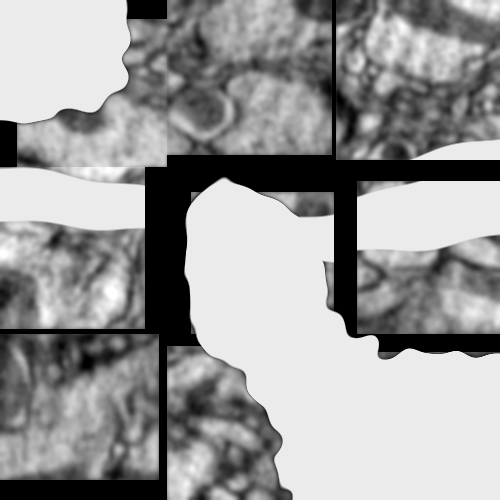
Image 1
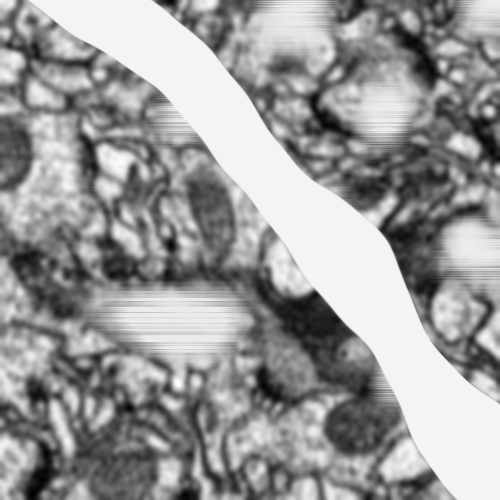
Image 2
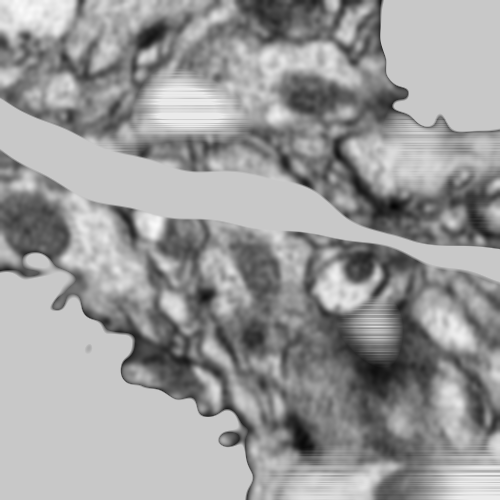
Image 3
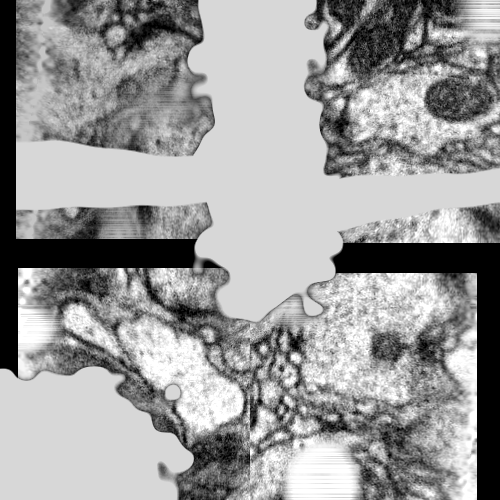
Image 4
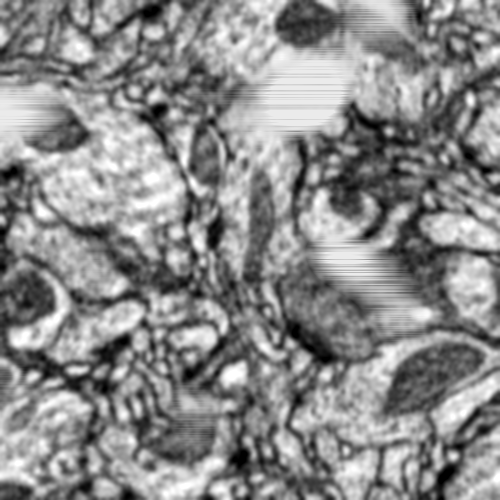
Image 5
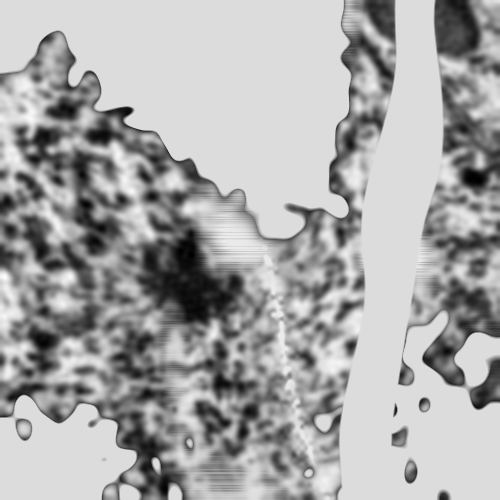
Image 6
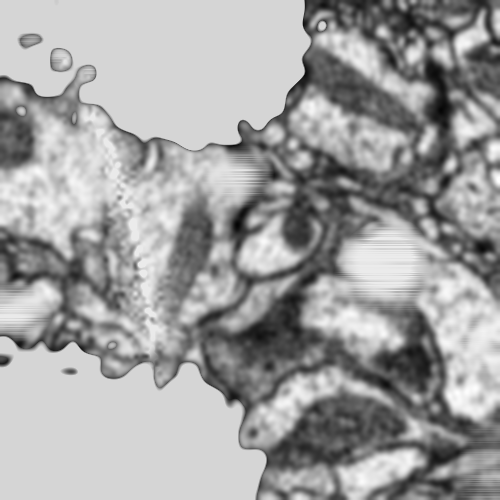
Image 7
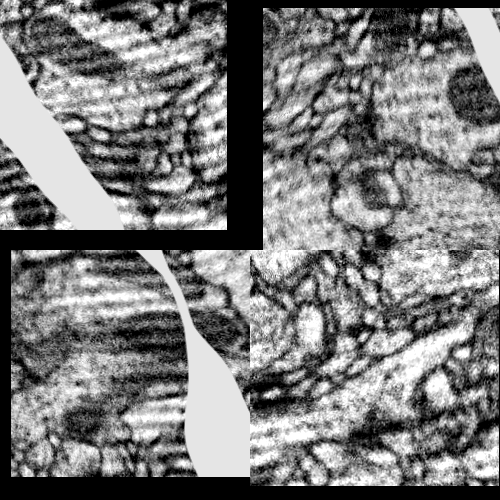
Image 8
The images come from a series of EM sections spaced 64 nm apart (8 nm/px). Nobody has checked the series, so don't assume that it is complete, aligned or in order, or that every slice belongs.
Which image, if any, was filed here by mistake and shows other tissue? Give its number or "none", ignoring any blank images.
6

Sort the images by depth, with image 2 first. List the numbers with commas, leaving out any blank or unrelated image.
2, 3, 5, 7, 1, 8, 4

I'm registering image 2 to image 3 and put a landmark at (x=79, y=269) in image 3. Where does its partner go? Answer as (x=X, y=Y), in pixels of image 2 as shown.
(x=33, y=202)

